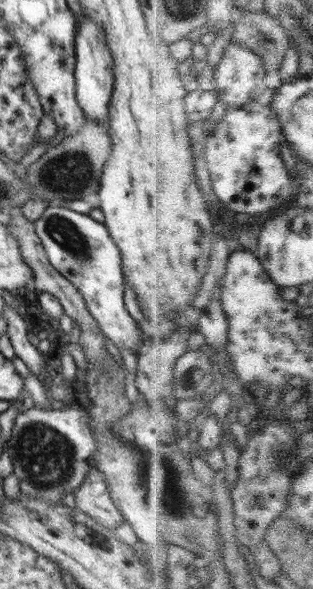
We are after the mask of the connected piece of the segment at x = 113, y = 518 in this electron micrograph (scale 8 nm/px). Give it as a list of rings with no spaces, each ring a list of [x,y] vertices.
[[[91,466],[85,474],[85,480],[74,491],[76,507],[83,511],[86,515],[89,515],[94,521],[97,521],[104,527],[116,529],[124,524],[126,521],[122,512],[119,512],[119,508],[114,505],[114,502],[110,497],[110,489],[108,487],[108,481],[106,474],[99,471],[96,466]]]

